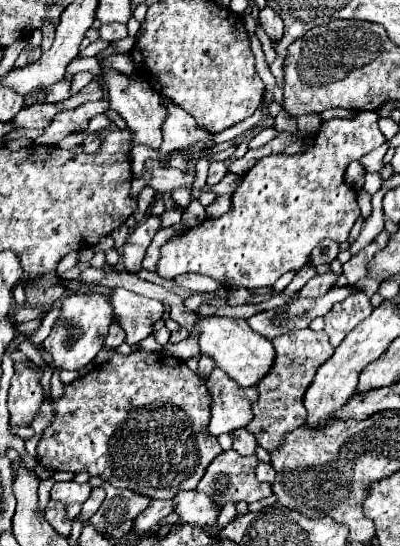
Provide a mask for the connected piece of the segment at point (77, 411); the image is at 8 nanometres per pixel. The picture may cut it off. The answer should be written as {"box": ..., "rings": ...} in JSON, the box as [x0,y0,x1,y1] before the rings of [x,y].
{"box":[37,351,223,499],"rings":[[[133,351],[129,355],[121,355],[115,353],[111,355],[109,361],[93,367],[87,375],[77,377],[75,381],[67,383],[63,387],[63,397],[59,401],[53,403],[55,409],[55,417],[53,423],[43,431],[41,441],[37,445],[37,461],[53,471],[71,471],[71,473],[79,473],[79,471],[89,471],[89,475],[97,475],[103,481],[109,481],[115,487],[125,487],[131,489],[135,493],[141,493],[145,497],[151,499],[173,499],[179,491],[191,491],[197,487],[199,479],[203,477],[207,465],[223,451],[217,443],[215,437],[211,437],[207,433],[207,411],[209,411],[209,395],[207,395],[207,387],[199,381],[199,377],[183,363],[177,361],[175,357],[165,357],[165,353],[147,353],[147,351]]]}

